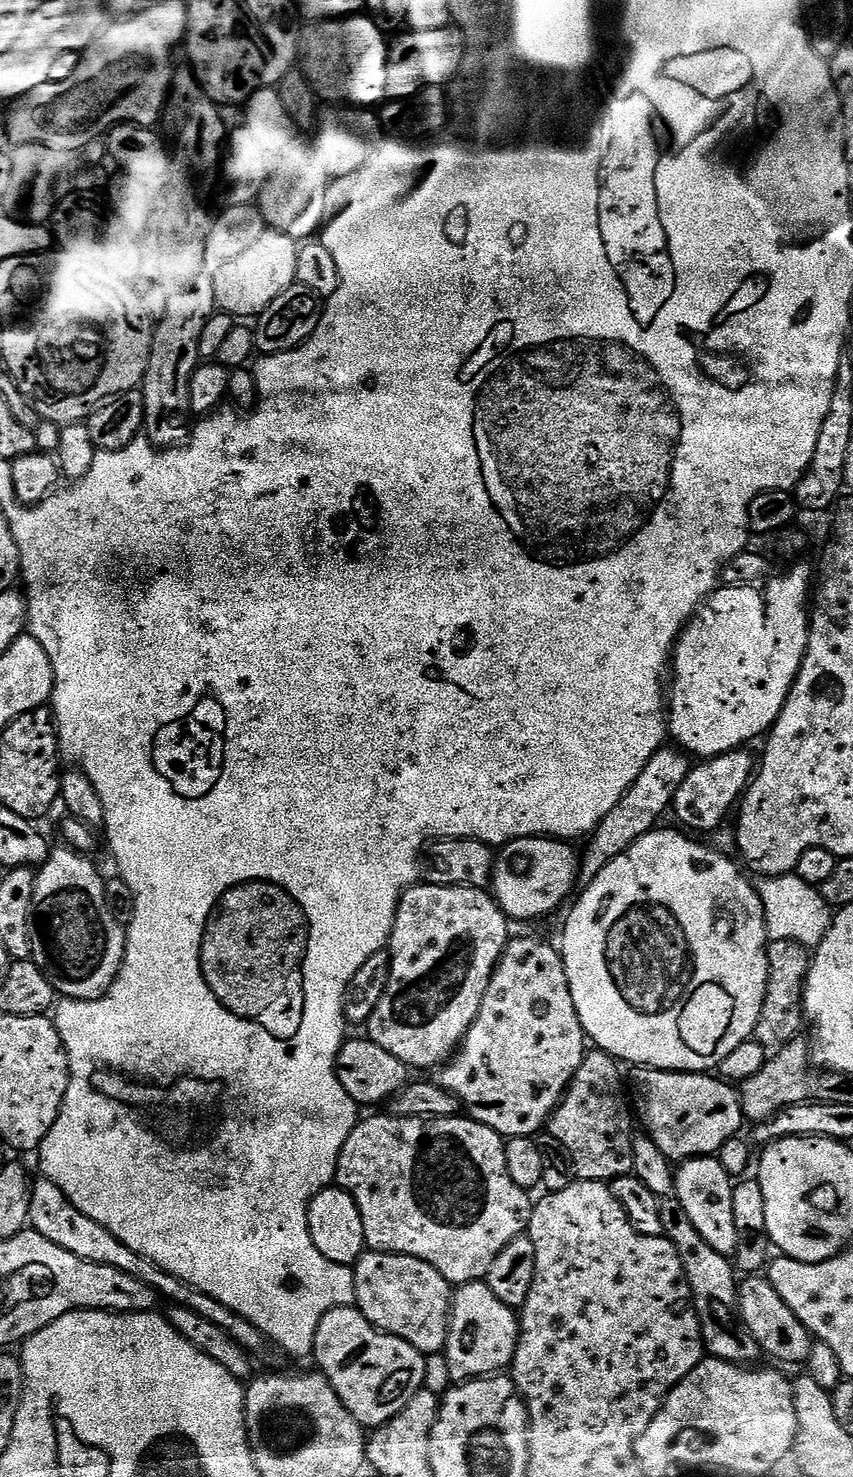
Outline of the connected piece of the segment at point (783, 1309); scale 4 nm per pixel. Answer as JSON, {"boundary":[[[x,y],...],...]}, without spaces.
{"boundary":[[[752,1274],[747,1278],[741,1279],[738,1284],[740,1290],[740,1313],[754,1338],[759,1342],[761,1349],[768,1352],[776,1360],[781,1360],[784,1364],[803,1365],[808,1359],[810,1350],[814,1343],[812,1333],[798,1322],[794,1310],[778,1298],[778,1290],[760,1274]]]}

